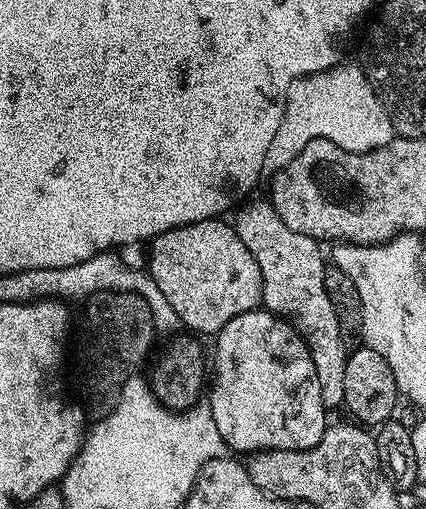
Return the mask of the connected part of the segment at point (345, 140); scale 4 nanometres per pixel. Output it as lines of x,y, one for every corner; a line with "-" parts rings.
338,63
322,73
301,77
291,83
285,100
285,114
279,131
271,139
270,154
286,153
290,158
303,151
315,139
327,139
343,151
370,153
395,140
393,124
365,77
360,64

